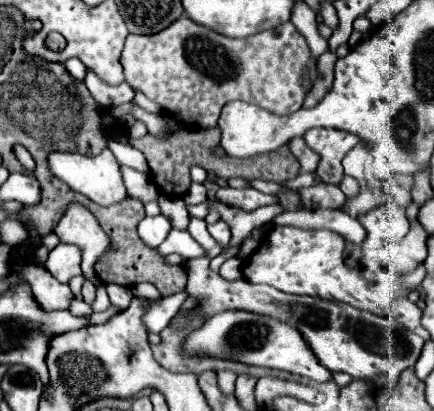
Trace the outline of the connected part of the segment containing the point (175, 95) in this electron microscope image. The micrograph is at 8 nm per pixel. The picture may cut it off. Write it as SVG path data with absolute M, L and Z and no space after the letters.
M182 16L166 30L152 36L128 36L126 46L120 58L124 66L126 82L142 92L146 98L160 104L168 114L180 116L186 124L196 124L192 128L210 128L216 124L226 102L242 100L252 102L260 108L272 110L278 116L292 114L302 108L304 96L308 92L304 72L312 64L312 52L306 44L306 38L294 28L292 22L280 24L274 30L260 32L246 40L236 40L228 36L220 36L210 28L202 28L194 24L194 20Z

